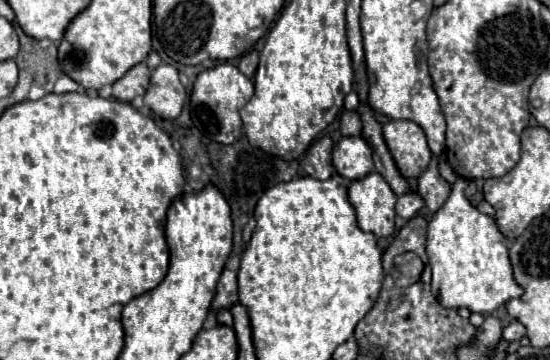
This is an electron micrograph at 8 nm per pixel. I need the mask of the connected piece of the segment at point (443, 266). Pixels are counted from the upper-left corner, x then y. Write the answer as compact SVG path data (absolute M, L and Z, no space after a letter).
M458 186L452 188L444 206L428 222L426 252L432 268L432 294L444 308L464 306L484 314L522 296L522 288L512 276L506 238L498 230L494 218L478 212Z

